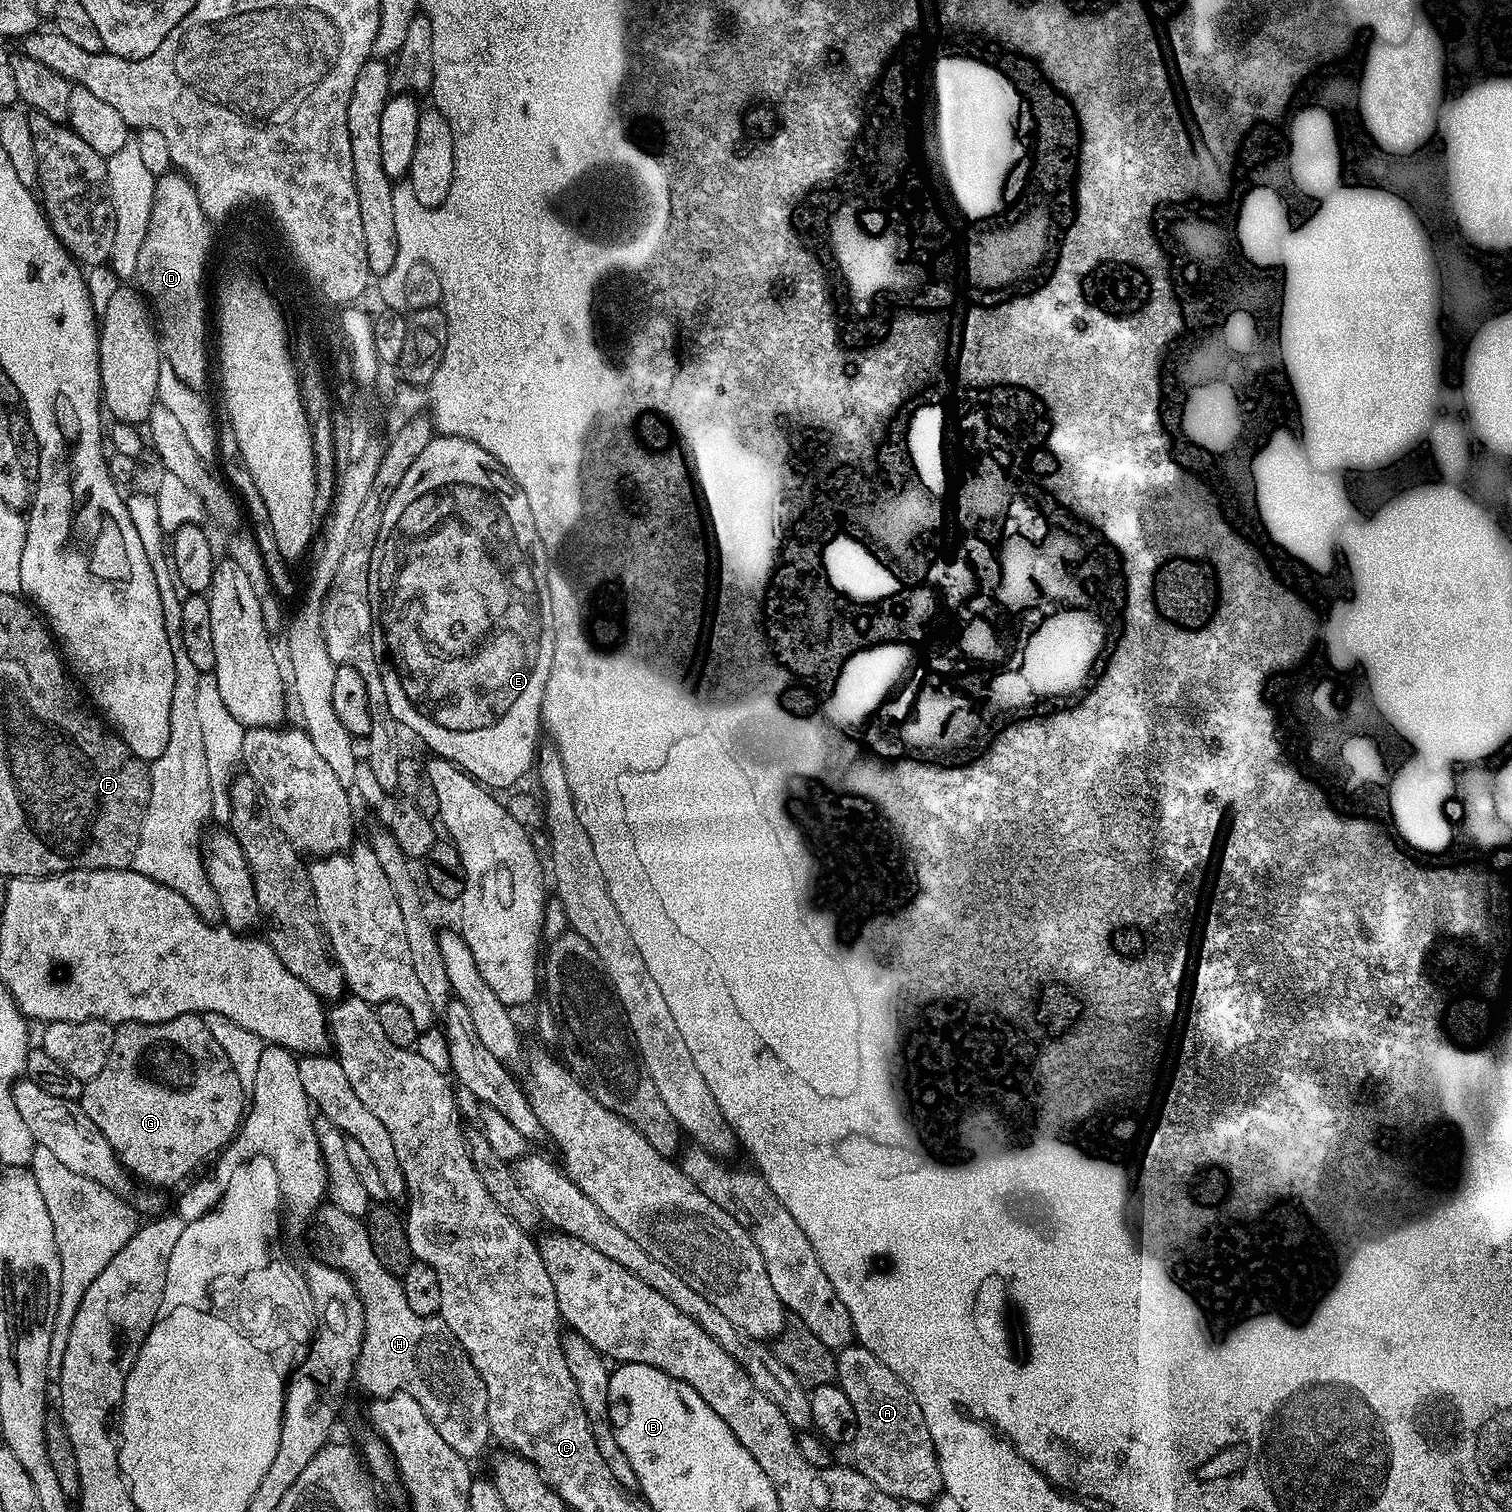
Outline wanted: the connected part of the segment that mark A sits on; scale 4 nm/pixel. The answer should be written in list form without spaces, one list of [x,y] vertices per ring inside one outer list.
[[[853,1342],[847,1348],[841,1348],[835,1353],[836,1358],[836,1379],[835,1383],[850,1398],[850,1406],[854,1406],[854,1418],[858,1418],[856,1427],[856,1461],[854,1467],[861,1472],[878,1490],[890,1494],[895,1500],[909,1504],[927,1505],[941,1494],[944,1483],[936,1457],[936,1447],[930,1438],[930,1430],[926,1426],[926,1418],[922,1418],[922,1406],[910,1394],[910,1390],[870,1350],[866,1350],[859,1343]]]

